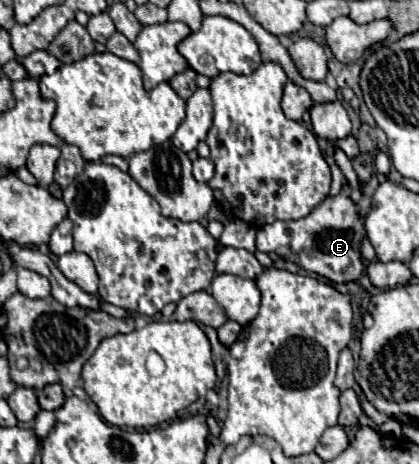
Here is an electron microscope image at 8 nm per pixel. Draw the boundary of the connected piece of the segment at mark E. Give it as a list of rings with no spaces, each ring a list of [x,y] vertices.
[[[349,181],[343,183],[339,195],[325,197],[305,219],[297,221],[275,221],[257,229],[257,249],[273,251],[283,261],[295,263],[303,271],[315,273],[331,283],[353,283],[365,275],[365,265],[361,257],[361,241],[365,233],[365,215],[359,203],[351,199]]]

